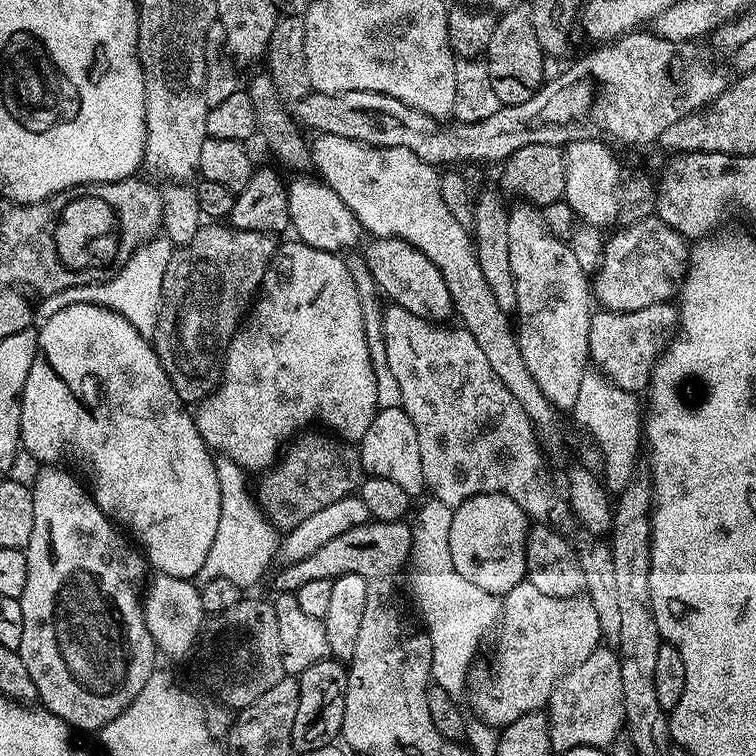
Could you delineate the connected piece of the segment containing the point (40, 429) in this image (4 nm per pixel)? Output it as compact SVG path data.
M71 304L58 310L54 314L54 318L43 321L39 327L38 350L34 358L34 366L30 366L30 378L26 378L26 386L22 390L20 442L23 451L25 453L28 451L34 459L41 460L39 463L44 466L73 464L73 466L68 466L73 469L81 468L88 475L86 484L94 502L121 529L127 530L129 533L132 531L136 535L137 541L135 540L135 543L142 549L147 563L151 567L153 564L159 575L173 576L183 580L199 577L202 562L206 562L206 554L210 554L210 545L214 542L214 534L218 534L218 518L222 514L222 490L218 490L216 461L212 449L198 434L193 413L189 411L184 401L178 398L149 337L138 334L138 330L134 330L134 326L130 326L130 322L126 322L126 318L122 318L109 308L103 308L100 304Z

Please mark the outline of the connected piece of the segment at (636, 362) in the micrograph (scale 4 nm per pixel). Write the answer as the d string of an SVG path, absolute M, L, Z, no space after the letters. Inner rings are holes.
M665 302L646 306L642 310L610 312L596 310L590 322L591 363L609 380L627 392L643 393L652 376L652 368L661 352L668 347L678 328L678 308L675 303Z

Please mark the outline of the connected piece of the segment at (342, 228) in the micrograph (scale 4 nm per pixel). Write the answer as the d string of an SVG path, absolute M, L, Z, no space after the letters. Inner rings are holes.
M310 176L295 178L288 184L287 206L289 225L294 232L296 230L297 239L315 249L337 254L352 250L348 248L354 247L363 238L364 231L350 208L323 181Z

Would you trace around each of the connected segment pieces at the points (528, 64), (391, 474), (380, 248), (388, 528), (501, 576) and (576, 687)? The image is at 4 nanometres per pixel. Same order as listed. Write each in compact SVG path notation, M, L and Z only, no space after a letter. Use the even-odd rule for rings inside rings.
M527 2L513 3L512 7L499 13L494 34L490 37L486 63L490 83L501 105L526 102L544 84L546 57L542 46L538 46L538 34L534 34L534 18Z
M401 407L382 408L366 426L366 434L359 440L360 464L368 476L390 478L390 482L402 486L409 496L416 498L426 485L422 474L422 454L418 451L418 433Z
M373 239L362 255L371 272L379 291L393 305L400 306L408 312L422 317L432 323L443 323L452 318L454 306L449 287L442 278L441 271L430 262L416 247L400 239ZM387 295L387 296L386 296Z
M369 519L366 524L359 524L338 538L330 538L326 546L314 550L306 558L293 564L284 564L281 572L273 578L272 584L277 593L294 592L306 582L315 582L318 578L332 580L342 574L362 574L370 582L376 582L379 576L392 576L400 567L409 563L412 555L412 525L404 520L382 522Z
M487 492L466 498L466 502L453 511L450 522L450 558L454 558L454 570L481 590L501 598L507 596L528 574L526 542L529 527L530 517L506 494Z
M601 646L586 662L576 663L556 684L546 711L553 753L566 754L571 748L607 749L625 727L619 655L611 647Z

